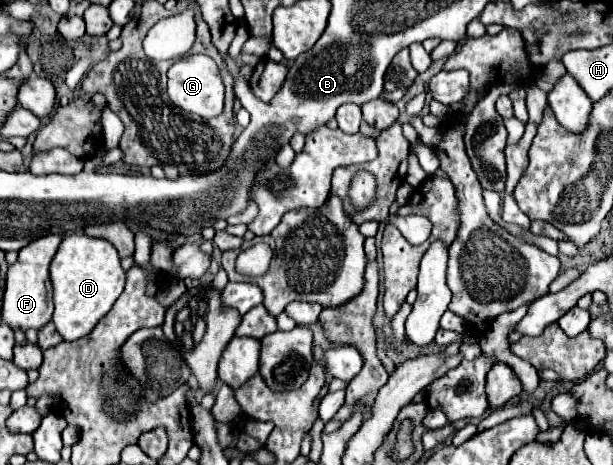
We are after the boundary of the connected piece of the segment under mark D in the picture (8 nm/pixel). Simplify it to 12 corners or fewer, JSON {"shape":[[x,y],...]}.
{"shape":[[64,236],[50,264],[54,326],[86,336],[122,294],[110,242]]}

